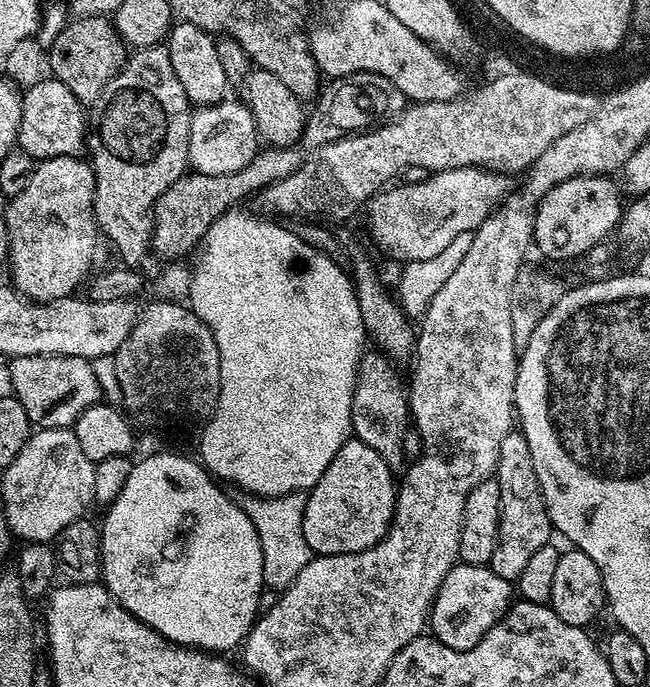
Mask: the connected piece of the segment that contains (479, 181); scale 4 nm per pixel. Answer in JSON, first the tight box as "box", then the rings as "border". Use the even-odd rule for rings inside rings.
{"box":[366,168,510,262],"border":[[[451,168],[431,173],[417,184],[400,182],[397,188],[385,187],[366,205],[368,228],[377,246],[399,262],[434,258],[434,254],[446,250],[458,234],[475,232],[502,203],[510,191],[507,178],[500,170]]]}

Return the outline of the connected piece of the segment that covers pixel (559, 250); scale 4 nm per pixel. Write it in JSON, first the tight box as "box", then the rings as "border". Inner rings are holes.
{"box":[532,174,622,260],"border":[[[604,174],[575,176],[550,190],[536,208],[536,225],[532,231],[535,247],[552,260],[570,256],[583,257],[593,246],[617,227],[622,215],[621,189],[617,181]]]}

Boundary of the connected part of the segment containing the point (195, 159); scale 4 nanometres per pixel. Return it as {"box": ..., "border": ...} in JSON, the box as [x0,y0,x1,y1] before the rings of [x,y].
{"box":[188,98,258,174],"border":[[[225,98],[218,104],[197,107],[190,122],[188,167],[202,174],[234,174],[249,164],[258,151],[256,123],[248,105],[239,99]]]}

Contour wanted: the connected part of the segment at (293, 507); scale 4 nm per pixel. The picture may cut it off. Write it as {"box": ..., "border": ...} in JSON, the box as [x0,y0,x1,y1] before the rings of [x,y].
{"box":[243,492,312,592],"border":[[[301,492],[272,497],[258,497],[250,494],[244,500],[243,510],[254,523],[262,544],[264,585],[276,592],[283,591],[292,584],[294,578],[312,557],[301,526],[307,497]]]}

